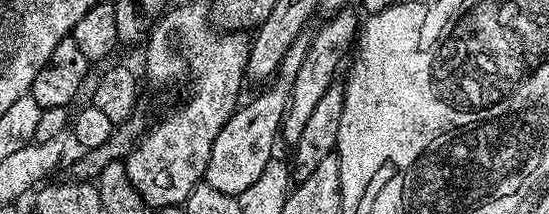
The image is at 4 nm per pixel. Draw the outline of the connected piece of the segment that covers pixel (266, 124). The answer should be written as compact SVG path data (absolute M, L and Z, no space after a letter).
M269 89L266 93L259 94L254 101L247 101L235 110L231 119L227 119L223 131L219 131L219 136L215 139L215 147L211 147L211 159L207 163L203 178L204 184L215 187L215 191L223 191L223 195L236 198L240 198L241 193L247 191L247 187L251 187L255 179L259 179L263 167L267 167L267 163L274 160L273 140L279 137L279 130L283 125L287 108L287 93L286 90L284 93L281 89Z

